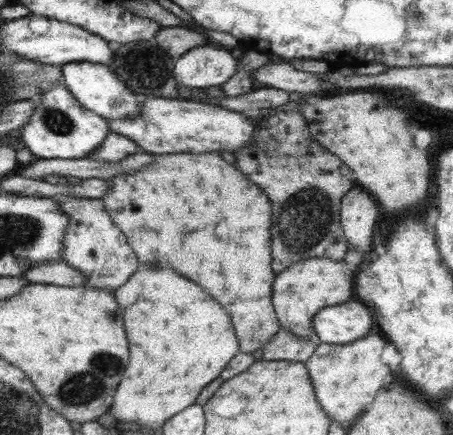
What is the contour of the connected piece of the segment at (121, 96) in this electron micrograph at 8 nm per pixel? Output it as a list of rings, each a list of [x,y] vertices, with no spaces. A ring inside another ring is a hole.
[[[75,62],[61,65],[61,69],[63,70],[62,82],[74,98],[98,116],[106,120],[116,120],[135,117],[139,113],[143,96],[132,92],[108,65],[95,62]]]

